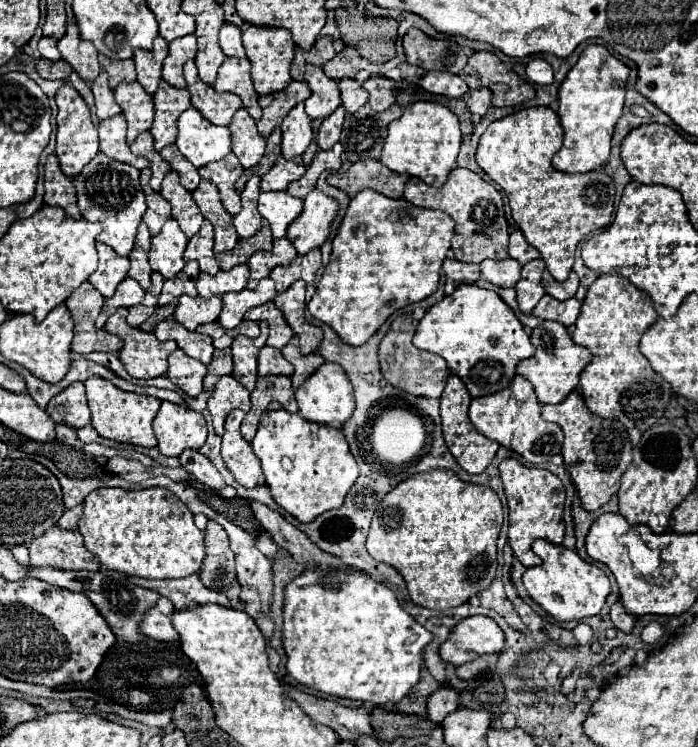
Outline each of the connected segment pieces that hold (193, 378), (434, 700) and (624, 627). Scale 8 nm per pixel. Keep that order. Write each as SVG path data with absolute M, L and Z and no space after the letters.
M177 349L169 355L169 371L167 377L187 395L195 397L203 391L203 377L207 367L197 359L191 359L185 351Z
M441 687L427 699L429 719L437 725L445 719L445 715L449 715L451 711L457 711L459 707L461 707L461 695L451 687Z
M619 601L611 607L611 619L613 619L615 627L617 627L619 631L623 631L623 633L631 633L633 627L635 627L635 617L629 615Z

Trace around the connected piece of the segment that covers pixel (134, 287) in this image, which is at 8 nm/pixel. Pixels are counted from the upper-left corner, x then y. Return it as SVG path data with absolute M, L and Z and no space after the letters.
M127 277L123 283L119 283L115 295L105 301L105 305L103 305L103 309L101 309L95 325L101 329L101 327L105 325L105 321L109 319L109 315L113 315L119 307L127 307L127 309L129 309L129 307L133 307L135 303L141 303L143 295L145 295L145 291L141 289L141 285L139 285L135 279Z

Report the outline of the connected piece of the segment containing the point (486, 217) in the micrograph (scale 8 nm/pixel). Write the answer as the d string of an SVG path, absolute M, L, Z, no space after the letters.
M455 167L449 173L447 183L441 189L433 189L417 177L411 177L405 185L405 199L417 207L445 211L455 221L453 253L463 263L481 263L485 259L505 259L509 243L509 225L505 219L503 197L493 183L483 181L477 173L469 169Z

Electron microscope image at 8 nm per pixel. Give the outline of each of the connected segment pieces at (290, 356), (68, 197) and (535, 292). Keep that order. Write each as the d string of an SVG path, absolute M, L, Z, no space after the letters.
M297 335L283 347L283 357L295 367L295 373L291 375L291 381L293 381L293 389L299 389L303 385L303 381L307 377L311 377L319 365L325 363L325 359L317 353L309 353L309 355L303 355L299 351L299 339Z
M59 173L57 177L45 181L45 203L47 205L59 205L73 219L81 219L81 213L77 209L73 181L65 173Z
M541 259L531 261L531 263L523 265L523 269L521 269L521 279L517 281L515 291L517 291L519 309L523 313L531 313L531 309L545 295L545 291L541 287L541 273L543 273L543 269L545 269L545 263Z

